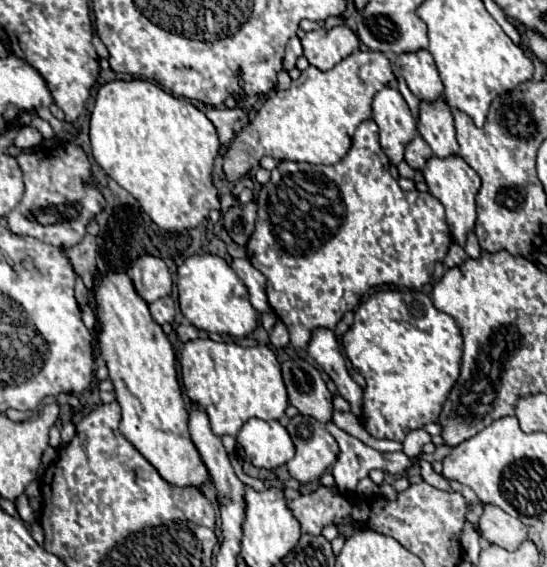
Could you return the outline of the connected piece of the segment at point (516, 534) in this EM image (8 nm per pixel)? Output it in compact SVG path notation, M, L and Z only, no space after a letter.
M487 504L479 520L479 534L487 542L497 544L505 550L517 550L521 542L527 540L527 526L501 508Z

